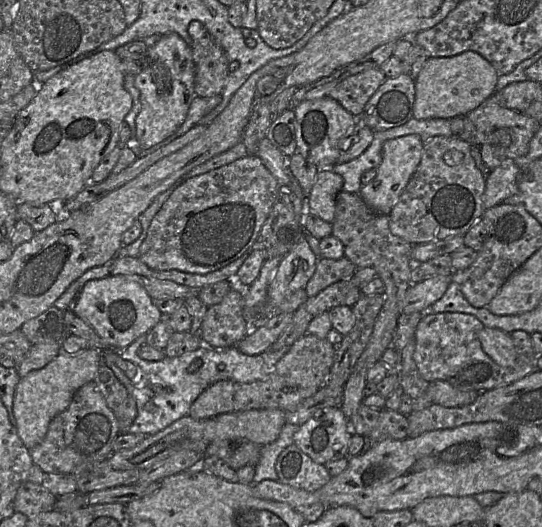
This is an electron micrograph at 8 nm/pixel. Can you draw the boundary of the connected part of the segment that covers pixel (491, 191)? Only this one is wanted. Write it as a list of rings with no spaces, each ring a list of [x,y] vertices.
[[[505,158],[498,167],[491,170],[485,179],[484,209],[499,205],[514,195],[518,190],[518,175],[519,168],[512,158]]]

